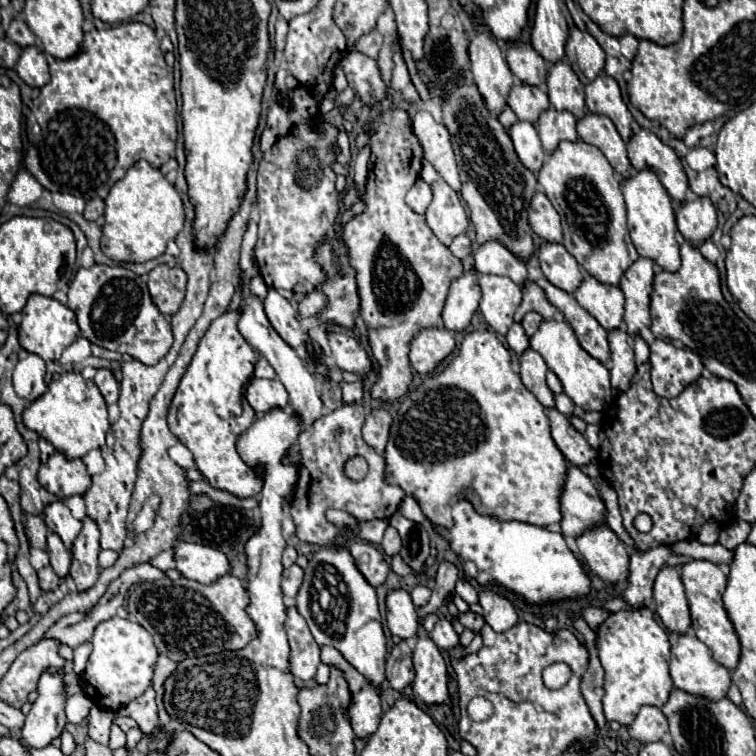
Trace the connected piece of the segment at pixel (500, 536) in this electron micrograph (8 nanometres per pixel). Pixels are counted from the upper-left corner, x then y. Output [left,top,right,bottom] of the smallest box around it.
[450,500,590,604]

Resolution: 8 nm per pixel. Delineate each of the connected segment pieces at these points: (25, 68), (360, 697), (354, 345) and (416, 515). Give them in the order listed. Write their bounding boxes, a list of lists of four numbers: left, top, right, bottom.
[[16,46,50,88],[348,684,382,738],[328,332,372,376],[398,496,424,522]]

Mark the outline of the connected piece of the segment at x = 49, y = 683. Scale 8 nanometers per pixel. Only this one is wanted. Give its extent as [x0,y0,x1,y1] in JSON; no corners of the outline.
[22,668,66,748]

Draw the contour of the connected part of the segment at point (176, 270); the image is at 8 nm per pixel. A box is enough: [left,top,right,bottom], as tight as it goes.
[148,264,188,316]

